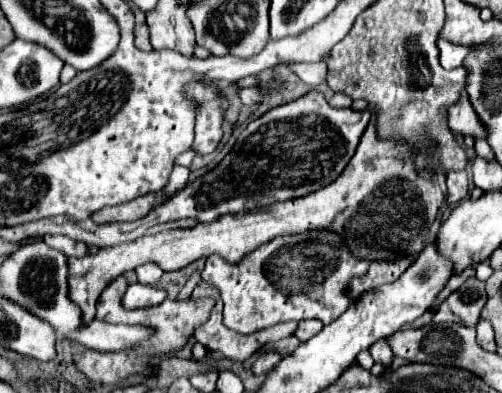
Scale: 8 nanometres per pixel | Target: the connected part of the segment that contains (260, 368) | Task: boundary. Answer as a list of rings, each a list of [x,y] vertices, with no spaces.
[[[268,351],[264,355],[260,355],[254,363],[252,363],[252,371],[254,375],[266,375],[278,361],[280,361],[280,353],[278,351]]]

